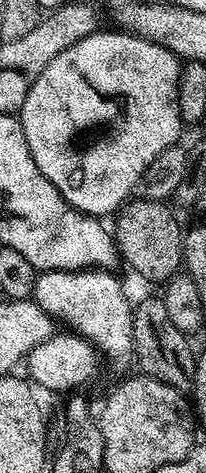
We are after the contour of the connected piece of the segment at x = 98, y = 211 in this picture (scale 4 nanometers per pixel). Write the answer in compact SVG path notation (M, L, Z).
M96 30L92 36L58 52L53 62L41 70L17 113L37 170L77 210L96 218L118 213L134 193L131 191L140 187L149 162L161 150L180 143L179 135L185 130L178 110L179 57L165 50L165 46L157 46L129 32L110 31Z

